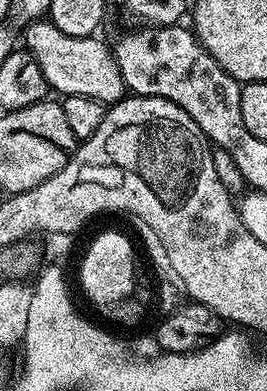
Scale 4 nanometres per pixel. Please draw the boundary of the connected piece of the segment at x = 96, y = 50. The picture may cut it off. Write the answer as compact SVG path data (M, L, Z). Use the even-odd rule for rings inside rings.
M36 22L24 29L24 47L32 53L47 78L54 93L61 92L62 97L86 96L101 100L112 106L126 95L123 74L119 74L117 58L112 47L108 48L96 35L72 36L63 34L52 22Z

